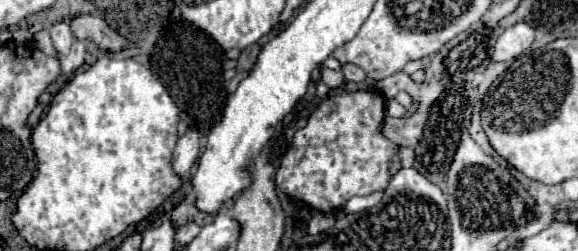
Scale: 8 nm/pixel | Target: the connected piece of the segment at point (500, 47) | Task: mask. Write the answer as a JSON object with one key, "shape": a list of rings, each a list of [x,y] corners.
{"shape":[[[517,22],[515,26],[507,28],[499,40],[495,42],[495,50],[493,50],[493,60],[495,62],[505,62],[505,60],[513,60],[519,54],[523,54],[527,48],[531,48],[535,38],[535,30],[525,24],[525,22]]]}

